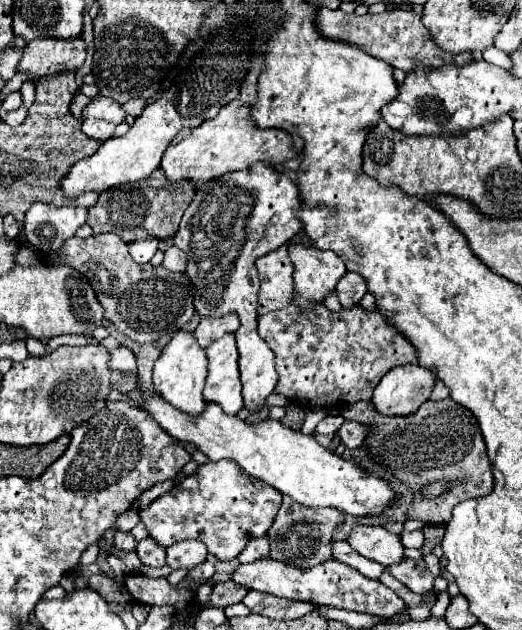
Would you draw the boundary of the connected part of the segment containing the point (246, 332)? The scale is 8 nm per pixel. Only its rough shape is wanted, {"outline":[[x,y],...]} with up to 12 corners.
{"outline":[[268,163],[202,183],[174,235],[196,311],[240,317],[246,409],[278,381],[258,257],[302,229]]}

